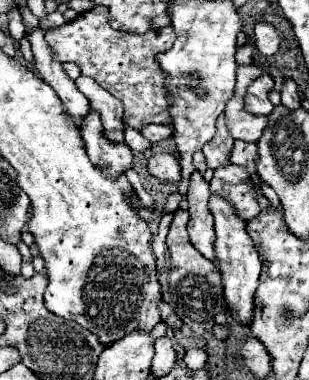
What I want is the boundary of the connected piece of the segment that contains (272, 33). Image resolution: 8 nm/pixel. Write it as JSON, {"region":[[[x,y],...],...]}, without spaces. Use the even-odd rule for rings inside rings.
{"region":[[[258,23],[254,29],[254,47],[258,49],[258,53],[270,57],[278,51],[278,45],[280,45],[278,29],[268,23]]]}

